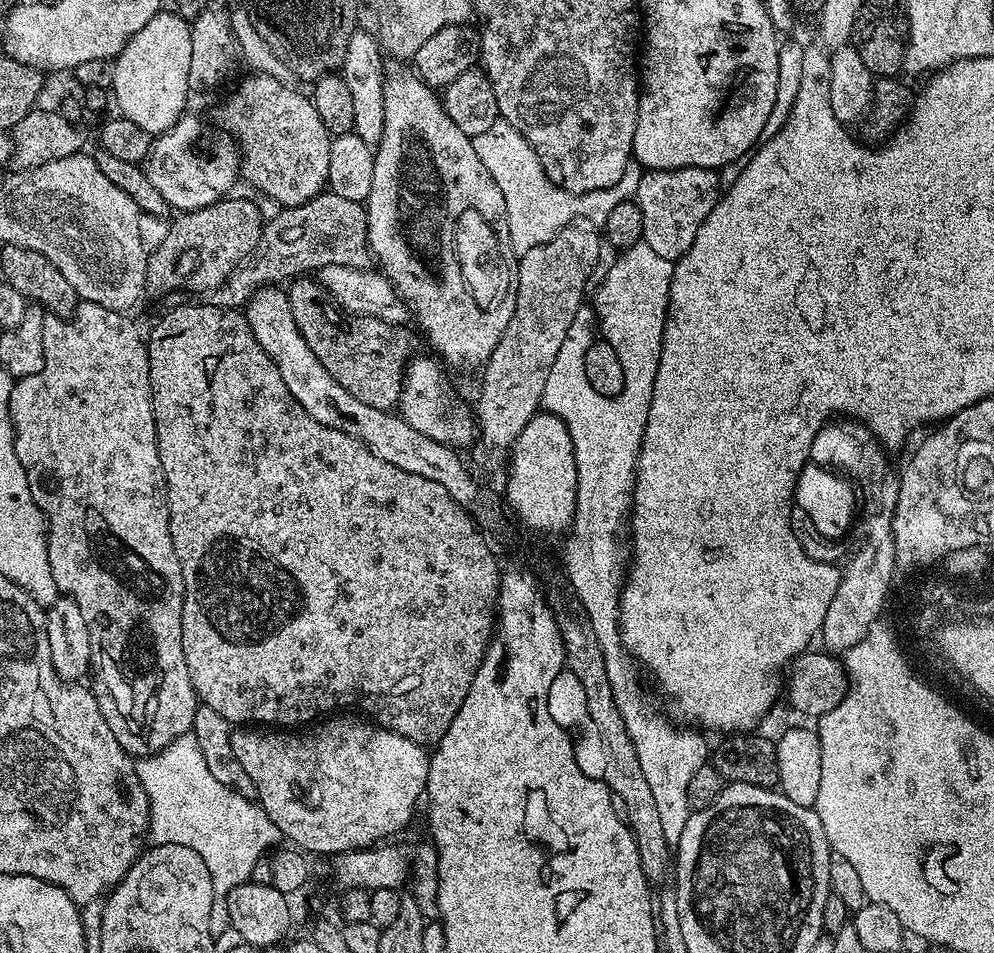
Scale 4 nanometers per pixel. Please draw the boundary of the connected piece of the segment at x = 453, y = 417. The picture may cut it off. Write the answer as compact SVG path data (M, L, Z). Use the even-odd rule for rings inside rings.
M418 356L406 369L404 389L400 391L399 415L403 416L410 426L414 426L418 434L426 434L426 438L442 442L449 448L464 450L464 447L471 440L475 441L478 436L478 425L474 419L473 409L469 405L467 408L460 400L452 400L452 390L440 370L441 365L435 359L432 361Z

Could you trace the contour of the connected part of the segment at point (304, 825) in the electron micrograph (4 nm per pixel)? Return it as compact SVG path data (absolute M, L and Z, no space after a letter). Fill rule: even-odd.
M336 714L331 718L321 719L303 730L265 730L260 726L240 726L232 733L232 749L238 757L238 762L242 762L246 774L250 774L250 778L254 782L256 800L270 818L270 822L274 822L274 826L278 826L281 837L285 841L291 842L297 849L332 848L331 850L353 852L356 848L370 848L379 845L381 842L395 837L392 836L395 832L402 831L411 822L412 815L416 812L416 803L419 800L421 803L422 797L425 795L428 787L429 749L418 742L410 742L410 738L402 738L402 734L394 734L375 722L369 722L364 718L355 720L352 716L355 715Z

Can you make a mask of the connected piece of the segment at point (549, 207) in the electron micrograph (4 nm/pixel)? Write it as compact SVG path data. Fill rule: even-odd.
M501 119L484 134L473 136L472 145L477 154L482 154L481 160L488 160L490 166L510 168L508 176L504 178L512 180L504 180L504 184L498 184L498 188L506 199L511 246L518 256L523 255L526 250L532 250L534 246L544 245L566 225L584 221L591 227L602 228L614 207L619 202L633 199L640 185L639 179L625 178L616 182L613 187L596 191L570 192L558 187L546 174L530 142L526 142L518 129Z

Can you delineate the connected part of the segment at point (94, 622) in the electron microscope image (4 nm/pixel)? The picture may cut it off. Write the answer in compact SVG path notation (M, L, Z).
M89 300L78 303L76 312L68 319L61 319L55 314L48 314L44 317L44 365L38 374L30 374L20 380L21 389L11 396L8 403L8 416L12 420L12 441L14 450L18 454L18 462L22 462L26 482L30 486L30 494L38 506L38 510L44 515L48 525L48 557L50 558L50 574L54 574L54 582L61 594L68 596L74 602L78 602L78 610L82 610L82 619L86 622L86 630L90 630L90 654L92 655L92 668L100 671L100 680L104 683L106 691L112 695L116 708L136 727L136 732L149 744L149 749L159 750L170 746L180 736L187 736L191 733L192 723L196 717L198 697L194 686L190 682L190 670L186 666L186 658L182 654L182 606L184 605L184 579L182 578L182 566L178 562L178 554L174 550L174 542L170 538L170 522L168 521L168 493L164 491L164 471L158 454L158 438L156 437L156 423L154 422L154 406L152 405L152 387L150 386L150 366L148 365L148 345L145 333L140 333L140 328L131 320L131 315L116 312L106 306L98 306Z

